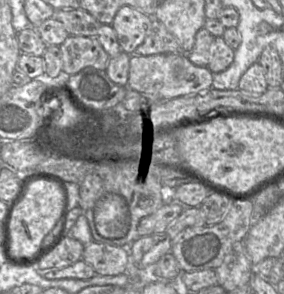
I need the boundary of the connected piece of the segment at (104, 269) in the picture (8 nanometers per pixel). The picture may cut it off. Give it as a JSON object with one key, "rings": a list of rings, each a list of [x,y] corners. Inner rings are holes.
{"rings":[[[92,241],[85,245],[82,260],[93,267],[96,275],[116,276],[125,273],[128,256],[128,247]]]}

